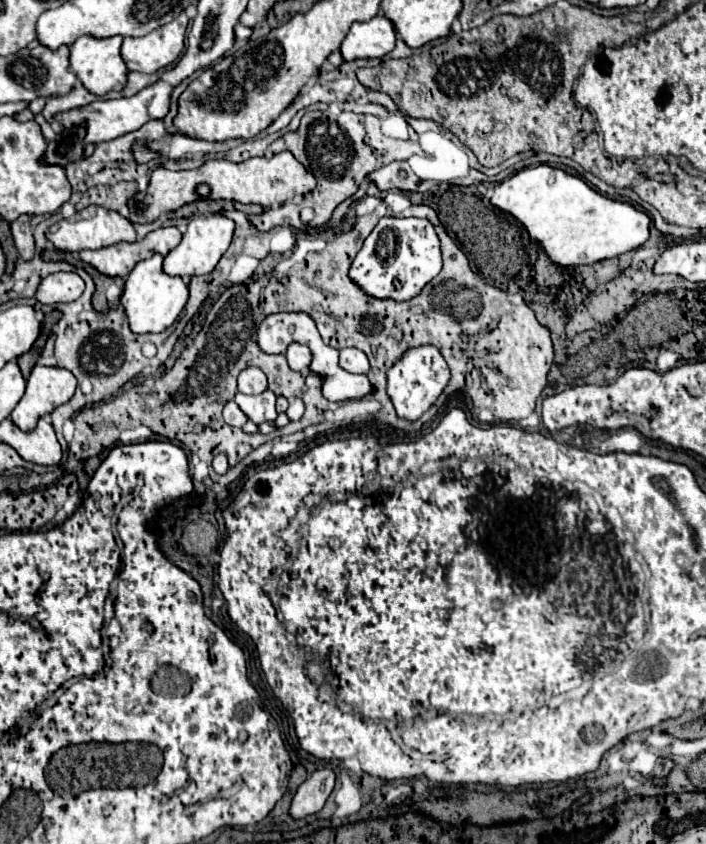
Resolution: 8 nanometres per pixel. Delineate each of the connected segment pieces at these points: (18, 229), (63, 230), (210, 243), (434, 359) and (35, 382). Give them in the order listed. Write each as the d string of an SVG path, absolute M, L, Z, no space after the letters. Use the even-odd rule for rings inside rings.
M20 215L10 227L12 227L12 237L14 237L20 257L24 261L32 259L34 257L34 237L32 237L32 229L30 229L30 217Z
M90 205L90 207L82 209L82 211L78 211L70 219L56 221L48 229L46 237L54 243L56 249L78 253L78 251L84 251L84 249L102 249L102 247L108 247L108 245L114 245L114 243L120 243L120 241L136 241L136 229L120 213L116 213L112 209L106 209L106 207Z
M214 213L214 215L198 215L192 217L188 223L188 229L180 241L178 247L174 247L166 257L164 257L164 271L168 275L180 275L180 277L194 277L194 275L204 275L210 273L224 251L228 249L234 233L234 221L228 219L226 215Z
M422 345L422 347L410 347L402 353L402 357L388 369L388 395L396 407L398 417L404 417L408 421L416 421L426 413L432 403L440 397L444 391L450 371L442 357L442 353L434 345Z
M36 365L28 377L26 393L10 417L22 431L32 431L38 419L66 403L74 389L76 377L68 369Z

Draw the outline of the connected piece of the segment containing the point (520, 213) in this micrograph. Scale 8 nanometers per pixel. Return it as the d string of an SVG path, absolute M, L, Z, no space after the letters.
M552 165L526 167L494 187L492 199L498 209L514 215L536 239L548 257L562 267L588 265L624 255L642 247L650 237L650 217L640 207L610 199L590 187L582 177Z

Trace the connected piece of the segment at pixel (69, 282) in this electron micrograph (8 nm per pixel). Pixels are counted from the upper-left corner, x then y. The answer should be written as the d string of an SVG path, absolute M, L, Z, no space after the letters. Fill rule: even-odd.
M52 273L42 279L36 291L36 299L46 305L68 303L82 295L84 281L78 273Z

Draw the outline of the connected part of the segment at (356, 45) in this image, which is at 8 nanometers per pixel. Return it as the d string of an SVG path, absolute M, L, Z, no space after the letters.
M378 13L366 23L354 23L342 41L340 51L346 61L384 57L394 49L394 41L396 31L392 21L384 13Z

